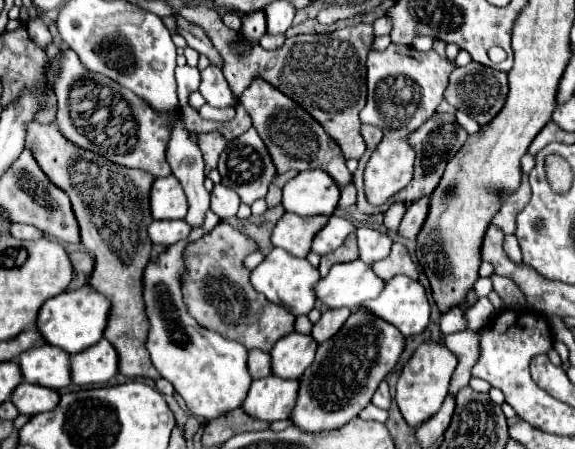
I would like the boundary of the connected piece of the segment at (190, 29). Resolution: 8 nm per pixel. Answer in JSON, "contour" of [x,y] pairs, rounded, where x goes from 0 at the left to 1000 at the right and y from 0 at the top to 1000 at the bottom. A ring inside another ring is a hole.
{"contour":[[[308,38],[308,56],[311,56],[311,73],[322,82],[325,100],[343,109],[346,118],[360,122],[367,145],[374,149],[388,149],[388,127],[377,118],[377,109],[367,100],[367,87],[360,87],[360,78],[353,73],[353,65],[325,51],[318,38]]]}

